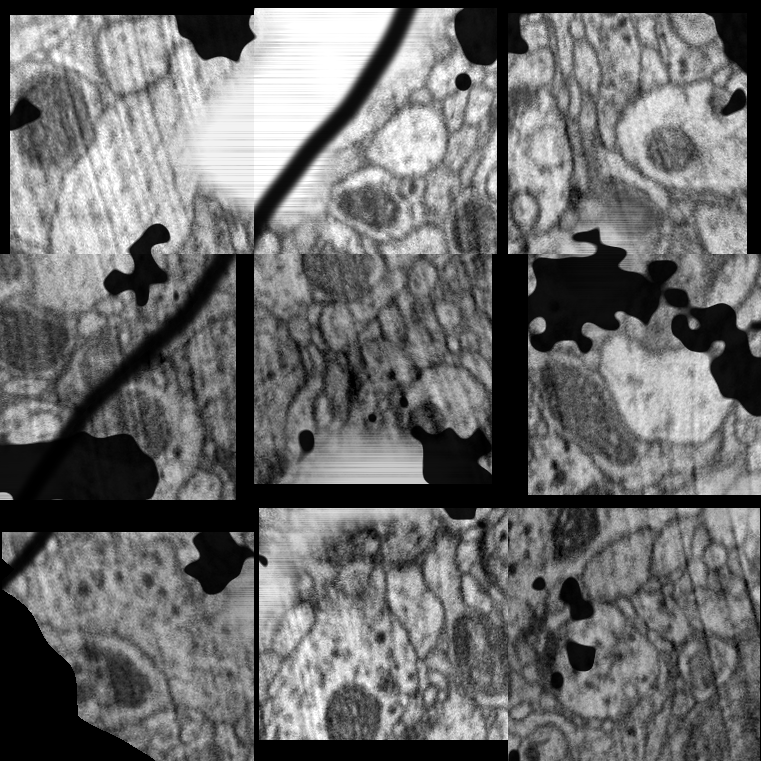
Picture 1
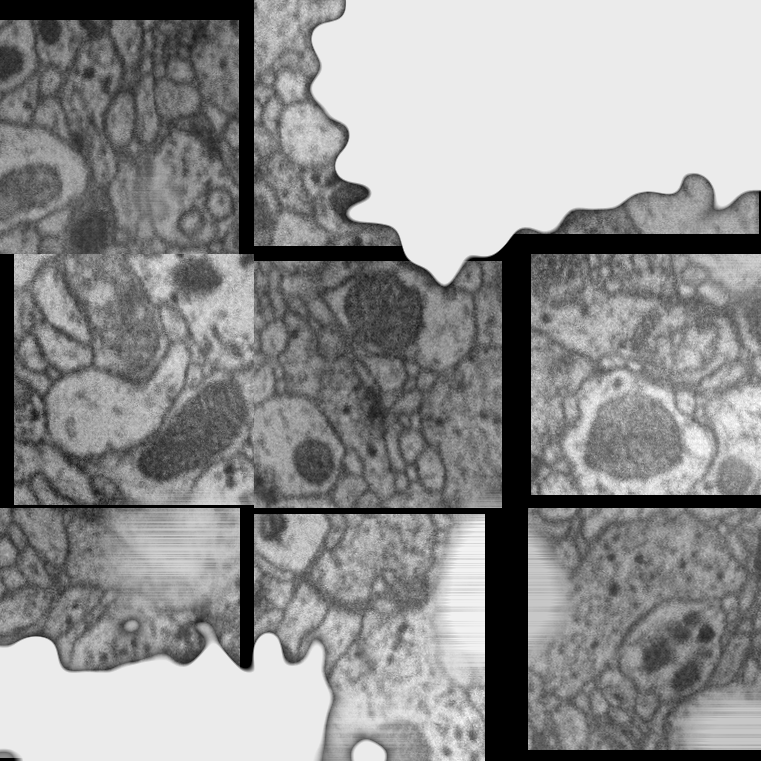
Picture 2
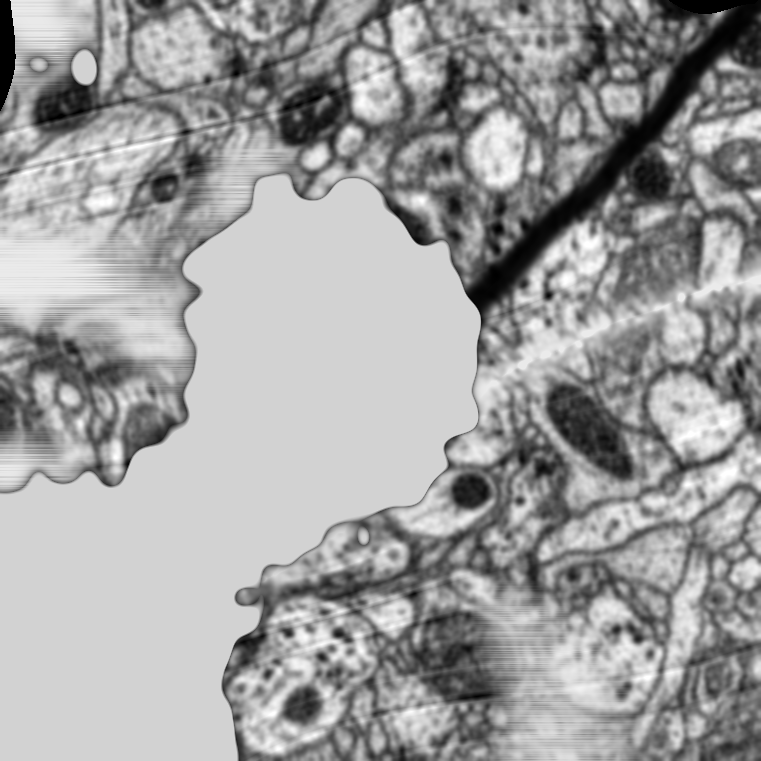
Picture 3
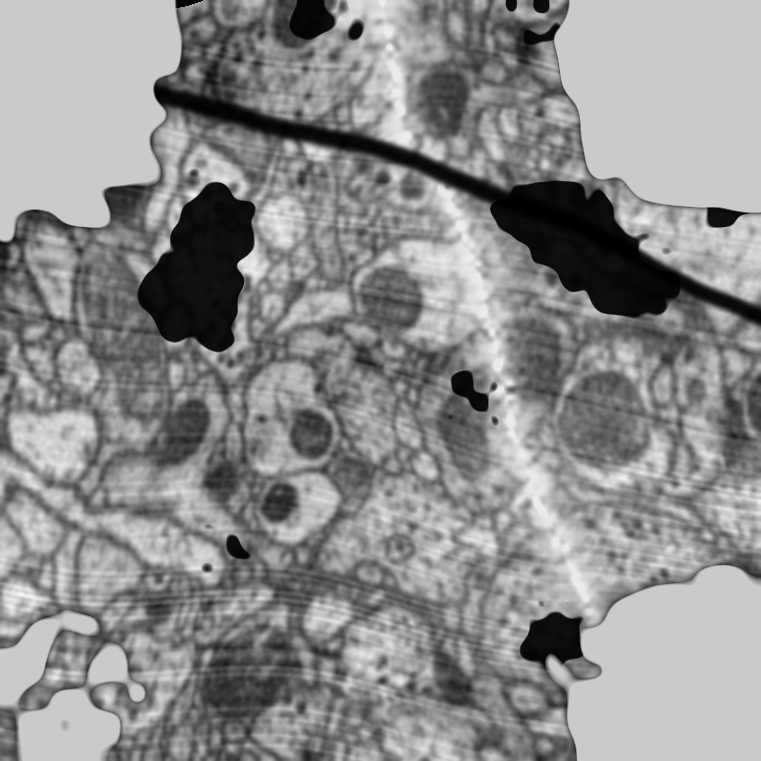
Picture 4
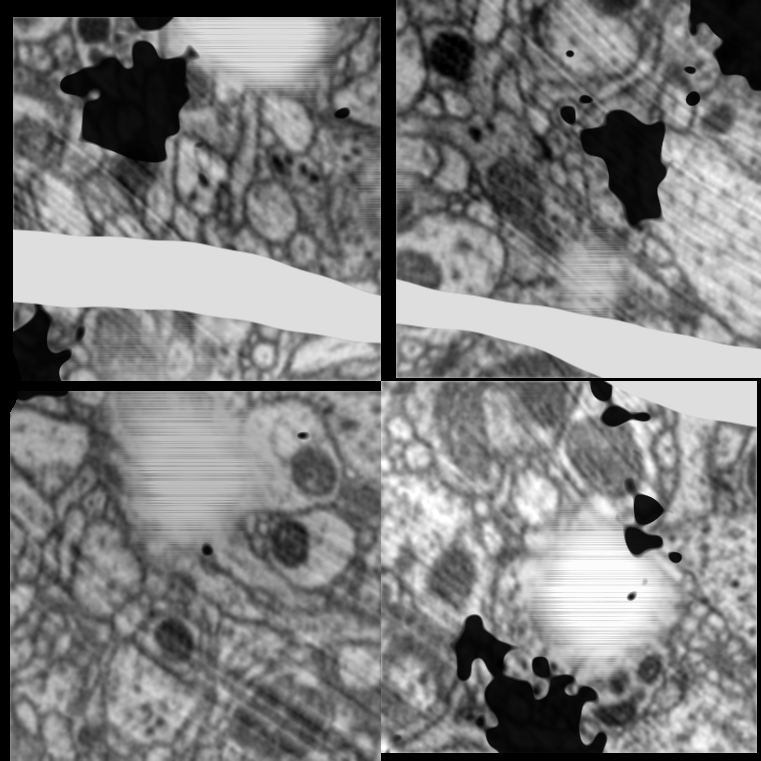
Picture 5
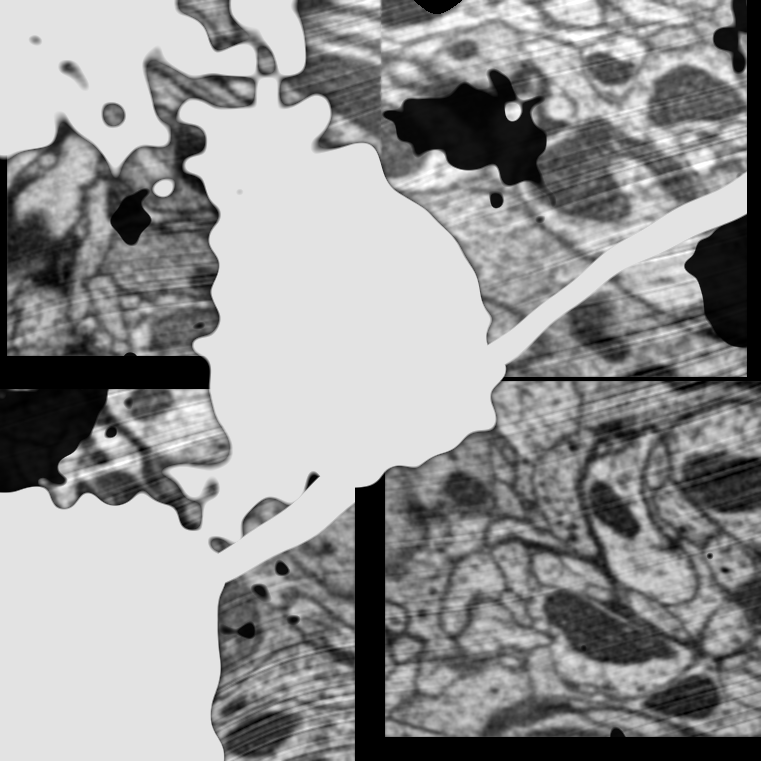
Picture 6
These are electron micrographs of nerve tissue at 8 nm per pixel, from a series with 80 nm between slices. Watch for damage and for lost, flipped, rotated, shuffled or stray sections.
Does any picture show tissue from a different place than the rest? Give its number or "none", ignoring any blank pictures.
6

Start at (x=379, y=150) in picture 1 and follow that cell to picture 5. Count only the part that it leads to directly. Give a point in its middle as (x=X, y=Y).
(x=288, y=118)

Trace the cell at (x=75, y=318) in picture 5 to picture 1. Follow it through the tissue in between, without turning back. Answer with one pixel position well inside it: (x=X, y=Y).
(x=738, y=276)

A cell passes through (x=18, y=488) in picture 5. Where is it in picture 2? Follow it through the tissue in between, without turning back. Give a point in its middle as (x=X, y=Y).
(x=45, y=526)

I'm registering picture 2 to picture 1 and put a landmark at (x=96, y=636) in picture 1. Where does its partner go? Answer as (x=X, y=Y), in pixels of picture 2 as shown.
(x=687, y=604)

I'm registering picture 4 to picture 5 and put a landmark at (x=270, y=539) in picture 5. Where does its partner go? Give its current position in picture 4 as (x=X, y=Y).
(x=258, y=501)

